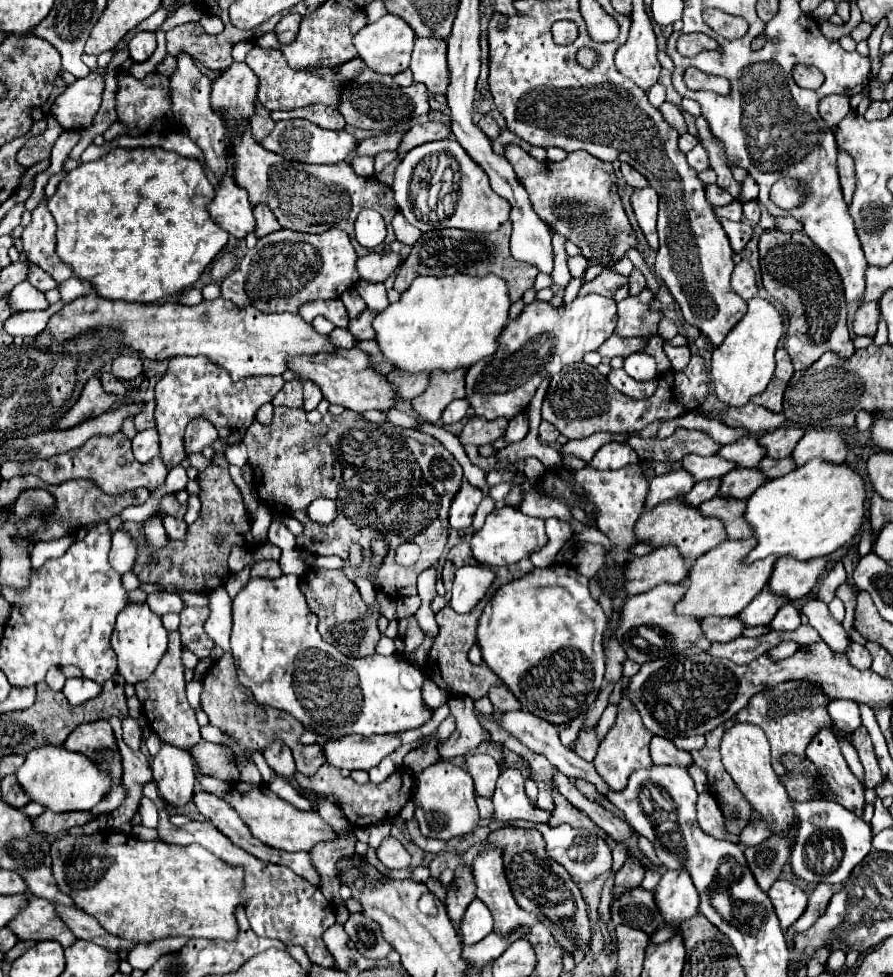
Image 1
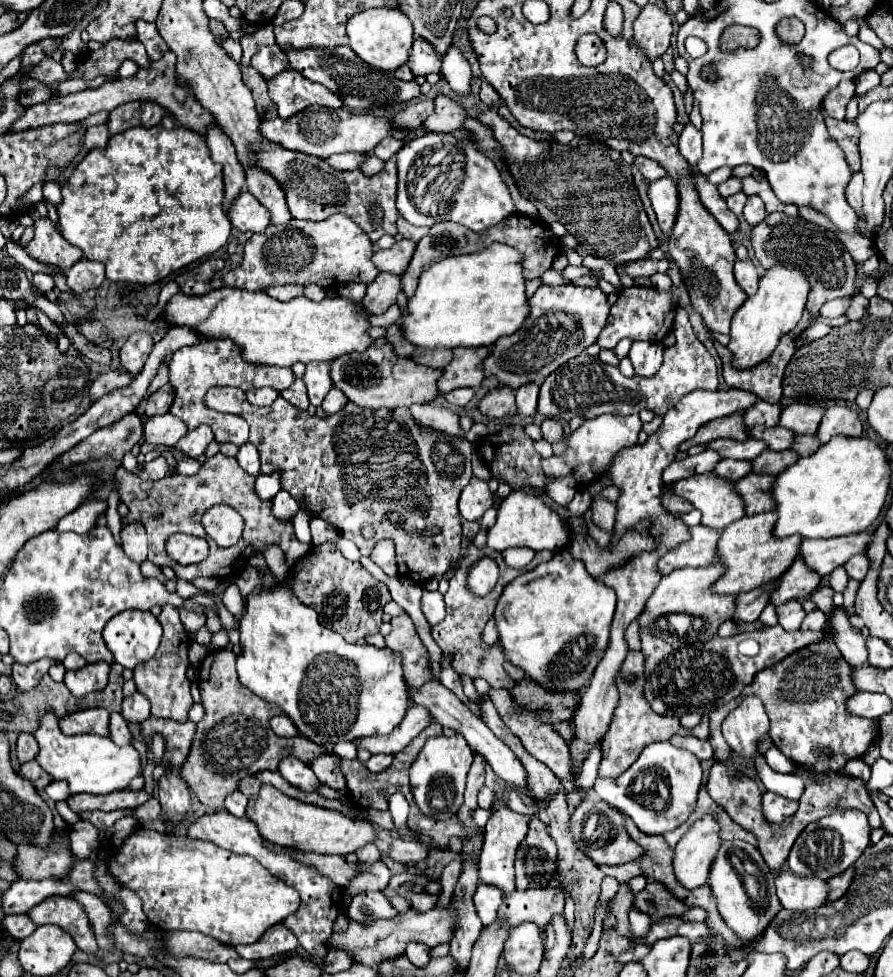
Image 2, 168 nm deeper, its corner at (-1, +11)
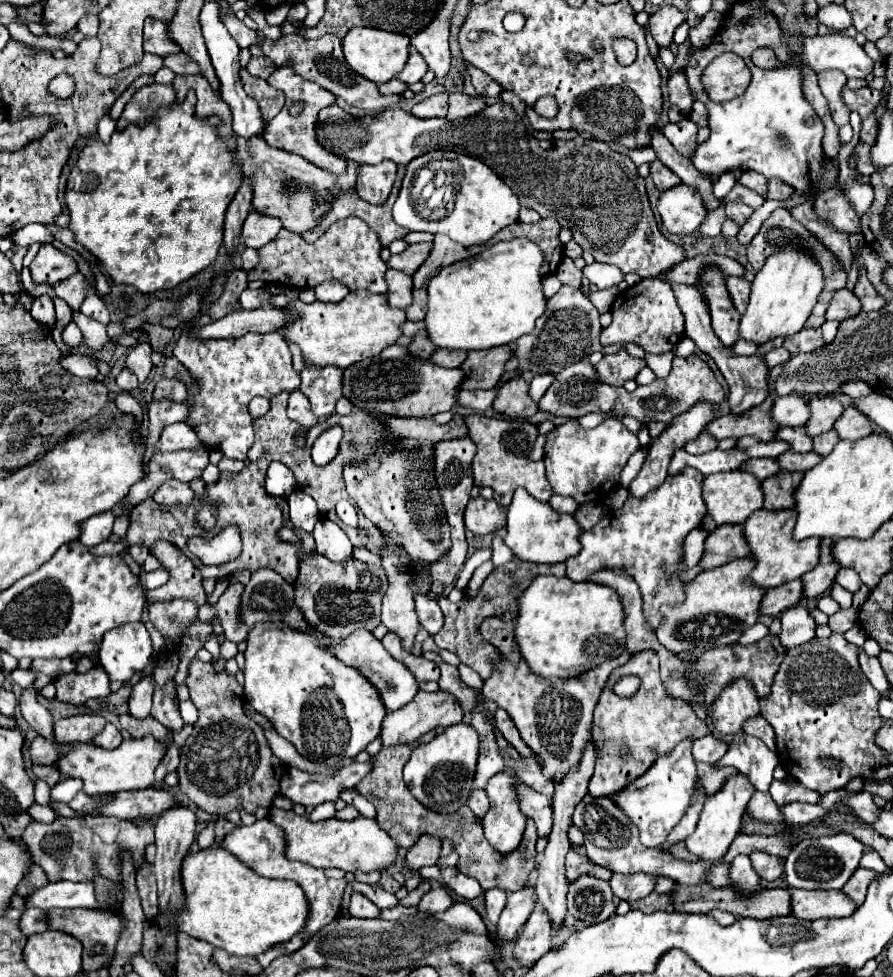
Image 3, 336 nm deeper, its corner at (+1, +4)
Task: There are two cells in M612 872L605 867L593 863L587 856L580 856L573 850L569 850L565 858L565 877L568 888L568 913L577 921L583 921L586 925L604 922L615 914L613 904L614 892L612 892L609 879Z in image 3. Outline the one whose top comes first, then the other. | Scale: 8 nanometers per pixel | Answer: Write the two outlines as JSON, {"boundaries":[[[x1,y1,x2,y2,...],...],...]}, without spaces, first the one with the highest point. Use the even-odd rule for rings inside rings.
{"boundaries":[[[569,850,565,858,565,877,567,884,572,884,582,875,590,874,602,881,609,882,612,878,612,872,605,867,593,863,587,856,580,856,573,850]],[[590,874,568,885,568,913,586,925,604,922,615,914,614,892,609,882]]]}

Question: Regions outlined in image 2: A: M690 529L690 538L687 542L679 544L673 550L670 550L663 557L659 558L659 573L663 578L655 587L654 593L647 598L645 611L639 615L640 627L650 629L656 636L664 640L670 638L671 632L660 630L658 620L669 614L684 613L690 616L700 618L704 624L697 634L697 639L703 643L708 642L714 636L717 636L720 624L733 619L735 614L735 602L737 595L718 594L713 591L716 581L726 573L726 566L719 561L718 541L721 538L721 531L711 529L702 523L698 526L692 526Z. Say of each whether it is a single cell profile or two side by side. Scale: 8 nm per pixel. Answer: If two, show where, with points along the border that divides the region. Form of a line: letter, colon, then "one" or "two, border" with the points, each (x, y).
A: two, border (718, 561), (700, 567), (687, 566), (676, 568), (663, 575)

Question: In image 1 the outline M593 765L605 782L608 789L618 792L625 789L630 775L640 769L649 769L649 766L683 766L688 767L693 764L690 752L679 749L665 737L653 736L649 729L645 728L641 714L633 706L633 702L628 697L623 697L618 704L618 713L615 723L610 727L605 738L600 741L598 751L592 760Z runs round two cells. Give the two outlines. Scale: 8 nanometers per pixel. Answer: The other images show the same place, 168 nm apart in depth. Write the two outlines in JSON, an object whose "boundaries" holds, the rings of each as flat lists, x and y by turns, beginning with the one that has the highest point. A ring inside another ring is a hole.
{"boundaries":[[[623,697,618,704,618,713,615,723,610,727,605,738,600,741,598,751,592,763,601,780,605,782,608,789,618,792,625,789,630,775,640,769,649,769,654,765,650,757,650,742,653,733,645,728,641,714,633,706,628,697]],[[653,736,650,742,650,757,654,765,683,766,693,764,690,752,679,749,665,737]]]}

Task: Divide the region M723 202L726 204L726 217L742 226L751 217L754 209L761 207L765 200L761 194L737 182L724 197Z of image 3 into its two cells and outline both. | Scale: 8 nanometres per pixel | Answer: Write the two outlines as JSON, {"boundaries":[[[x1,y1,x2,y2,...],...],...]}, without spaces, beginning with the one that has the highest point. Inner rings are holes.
{"boundaries":[[[737,182,734,187,732,187,732,190,728,192,728,195,724,197,723,202,724,204,733,202,745,203,746,205,749,205,749,207,752,207,752,209,756,209,761,207,761,205,765,203,765,200,761,194,758,194,749,187]],[[738,202,728,203,724,209,726,209,726,217,732,219,732,221,737,223,739,226,744,225,744,222,746,222,748,218,751,217,754,211,754,209,749,207,749,205]]]}

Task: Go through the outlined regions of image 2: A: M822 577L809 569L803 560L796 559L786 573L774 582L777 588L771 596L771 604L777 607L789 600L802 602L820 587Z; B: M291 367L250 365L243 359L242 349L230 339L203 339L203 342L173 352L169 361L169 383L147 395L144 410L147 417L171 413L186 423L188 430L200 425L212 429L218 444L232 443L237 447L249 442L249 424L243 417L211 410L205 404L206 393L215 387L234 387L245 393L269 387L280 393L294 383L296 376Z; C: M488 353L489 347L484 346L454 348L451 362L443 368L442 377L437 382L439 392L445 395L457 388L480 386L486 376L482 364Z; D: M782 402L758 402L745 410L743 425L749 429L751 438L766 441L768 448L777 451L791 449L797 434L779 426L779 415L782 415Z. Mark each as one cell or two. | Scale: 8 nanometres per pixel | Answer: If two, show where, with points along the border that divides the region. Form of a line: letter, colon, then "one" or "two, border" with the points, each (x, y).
A: one
B: two, border (168, 384), (174, 388), (174, 399), (169, 412)
C: one
D: two, border (778, 426), (759, 424), (753, 425), (749, 429)

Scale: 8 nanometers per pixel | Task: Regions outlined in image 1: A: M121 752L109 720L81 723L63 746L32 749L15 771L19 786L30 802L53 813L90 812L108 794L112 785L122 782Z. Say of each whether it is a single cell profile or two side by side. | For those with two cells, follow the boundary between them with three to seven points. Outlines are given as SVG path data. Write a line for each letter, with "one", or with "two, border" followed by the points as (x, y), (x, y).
A: two, border (61, 746), (87, 756), (102, 771), (107, 773), (113, 784)

